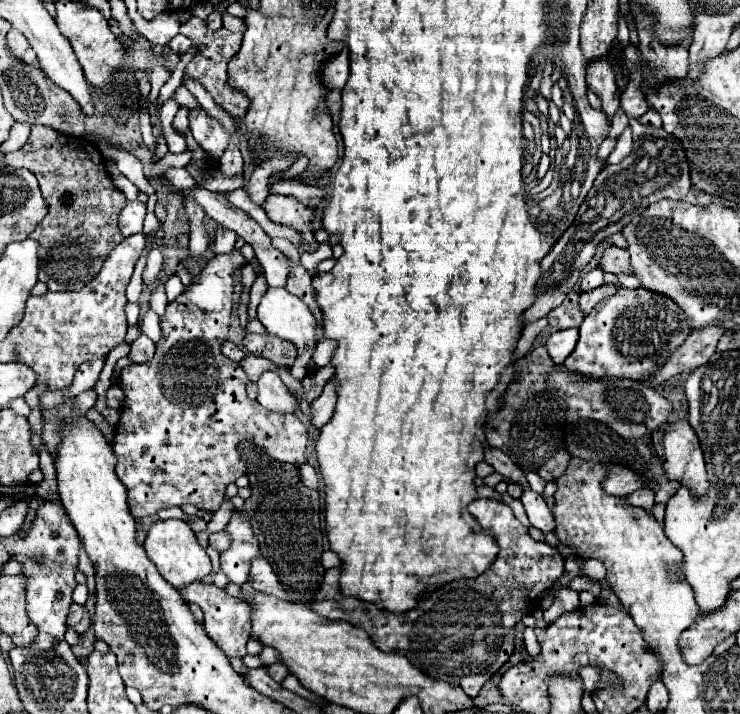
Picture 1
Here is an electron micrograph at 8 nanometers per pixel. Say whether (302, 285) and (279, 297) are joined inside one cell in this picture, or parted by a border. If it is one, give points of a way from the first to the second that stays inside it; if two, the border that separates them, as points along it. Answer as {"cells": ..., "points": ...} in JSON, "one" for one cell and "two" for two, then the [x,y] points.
{"cells":"two","points":[[285,287],[291,294],[301,298],[311,309],[313,316],[315,316],[317,321],[315,330],[316,343]]}

